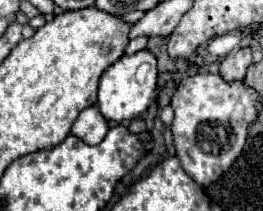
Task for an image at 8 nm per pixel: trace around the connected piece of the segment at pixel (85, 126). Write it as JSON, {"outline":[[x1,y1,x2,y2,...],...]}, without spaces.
{"outline":[[98,104,82,110,80,116,76,118,76,122,72,124,72,134,78,136,78,138,82,138,84,142,90,142,90,144,102,142,102,138,106,136,108,130,110,130,110,124,100,114]]}

